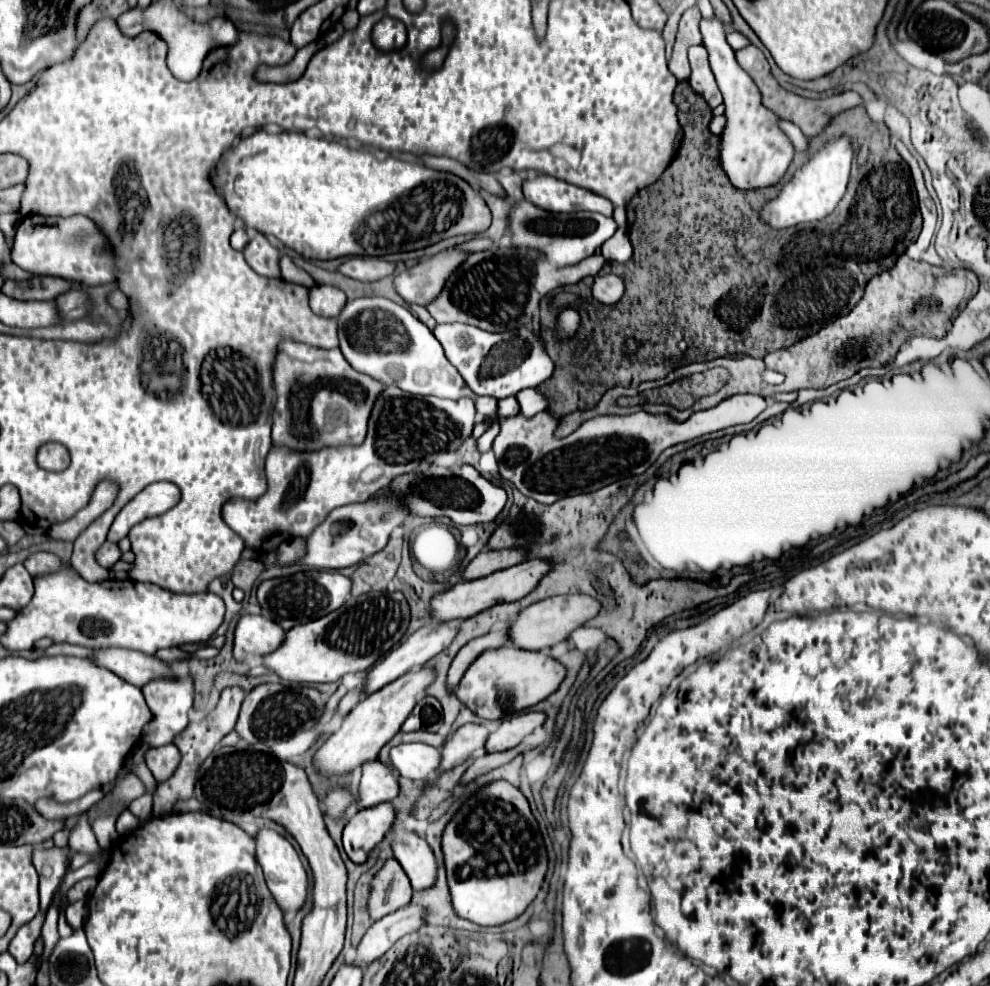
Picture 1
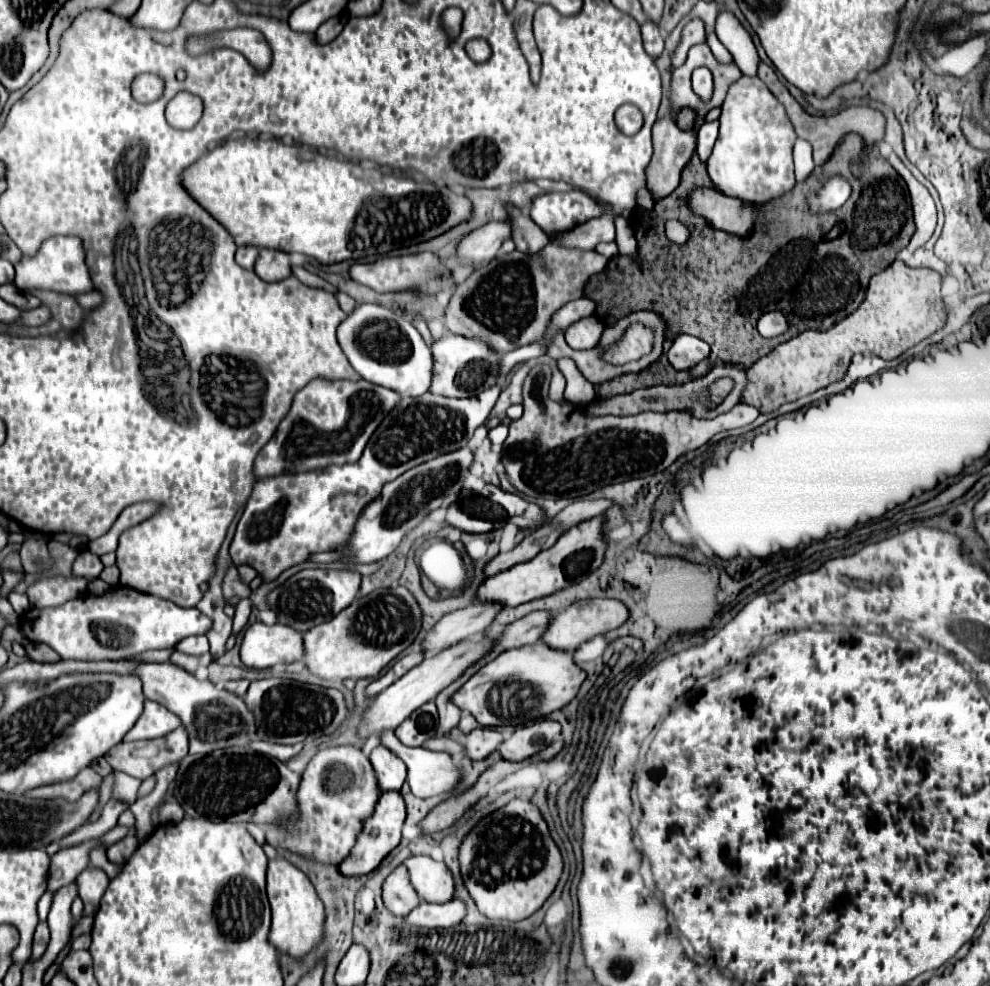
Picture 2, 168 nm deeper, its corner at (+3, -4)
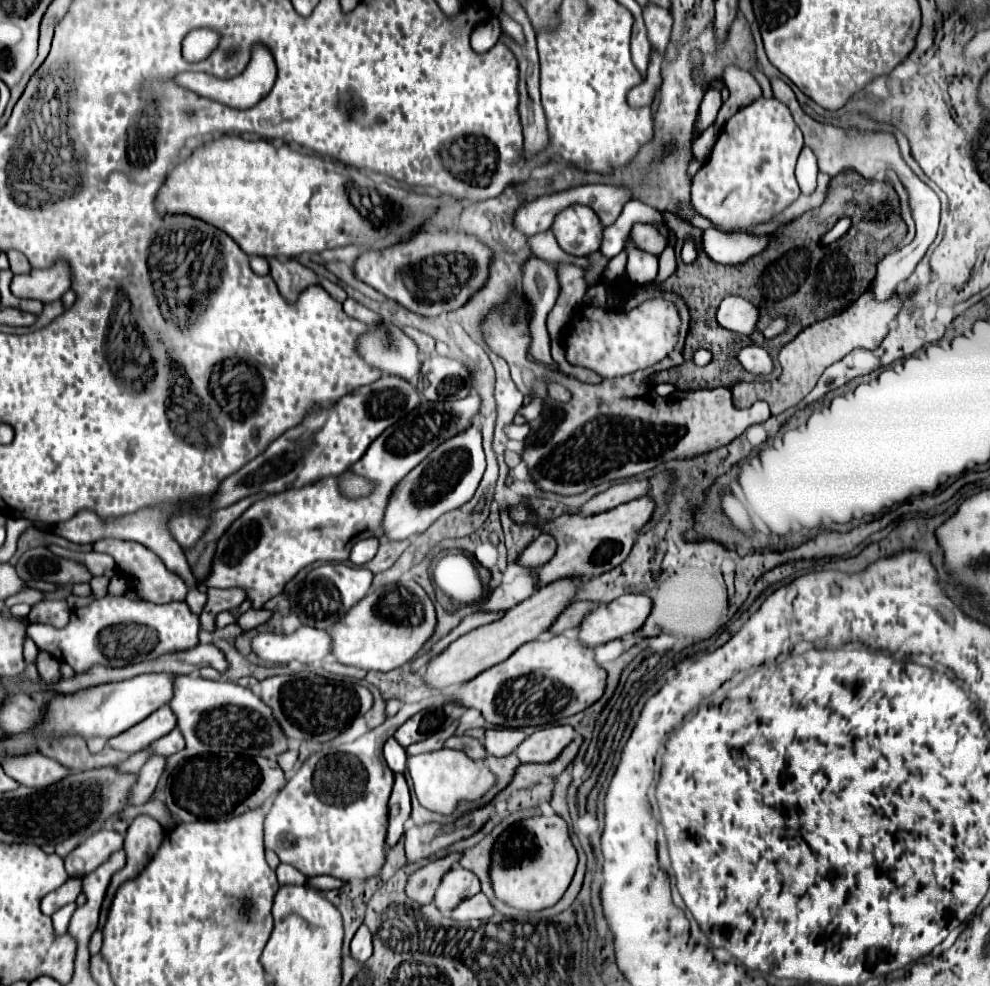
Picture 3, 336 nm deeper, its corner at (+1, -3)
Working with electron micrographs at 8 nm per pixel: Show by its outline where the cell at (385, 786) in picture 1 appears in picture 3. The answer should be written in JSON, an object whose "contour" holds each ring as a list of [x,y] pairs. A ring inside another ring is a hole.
{"contour":[[[393,737],[387,739],[383,755],[385,755],[385,761],[387,761],[387,765],[389,765],[389,769],[391,769],[393,773],[405,773],[405,769],[407,769],[405,749],[403,749]]]}

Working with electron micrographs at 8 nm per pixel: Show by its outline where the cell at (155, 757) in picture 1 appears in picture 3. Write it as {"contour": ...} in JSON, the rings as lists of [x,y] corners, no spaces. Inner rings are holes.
{"contour":[[[137,815],[133,819],[133,823],[129,825],[127,829],[127,835],[125,835],[125,853],[127,853],[127,863],[123,869],[119,869],[113,877],[111,877],[111,883],[109,883],[109,889],[107,889],[104,901],[101,906],[98,929],[102,930],[105,921],[107,920],[107,913],[109,912],[109,903],[117,891],[117,887],[131,879],[133,875],[137,875],[145,865],[147,861],[153,857],[153,853],[159,849],[161,845],[161,839],[163,839],[165,831],[163,827],[149,815]]]}

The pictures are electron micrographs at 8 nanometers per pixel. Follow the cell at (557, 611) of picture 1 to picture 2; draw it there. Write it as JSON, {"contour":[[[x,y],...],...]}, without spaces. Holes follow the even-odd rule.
{"contour":[[[591,598],[591,600],[585,600],[585,606],[575,602],[573,606],[565,608],[563,612],[553,614],[549,628],[543,634],[543,642],[549,644],[551,648],[575,652],[583,642],[587,642],[599,634],[605,634],[609,630],[619,628],[623,622],[627,622],[627,618],[629,618],[627,606],[615,598]]]}

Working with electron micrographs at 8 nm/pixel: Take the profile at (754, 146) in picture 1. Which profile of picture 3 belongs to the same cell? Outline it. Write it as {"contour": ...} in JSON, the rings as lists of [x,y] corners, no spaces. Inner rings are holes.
{"contour":[[[761,95],[723,125],[711,159],[695,173],[695,185],[691,187],[695,209],[721,231],[739,231],[769,221],[799,197],[795,161],[801,147],[803,133],[787,111],[787,105],[775,97],[767,99]]]}

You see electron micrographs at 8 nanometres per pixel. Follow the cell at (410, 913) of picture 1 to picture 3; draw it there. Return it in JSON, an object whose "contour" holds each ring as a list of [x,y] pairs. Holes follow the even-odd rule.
{"contour":[[[477,893],[475,897],[463,899],[453,911],[451,911],[451,919],[453,921],[471,921],[471,919],[487,919],[491,917],[495,911],[489,903],[489,899],[483,893]]]}

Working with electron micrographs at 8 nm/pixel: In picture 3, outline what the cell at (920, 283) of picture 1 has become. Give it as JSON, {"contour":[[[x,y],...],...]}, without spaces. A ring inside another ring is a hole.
{"contour":[[[873,285],[843,313],[835,315],[835,317],[827,317],[807,329],[803,329],[803,333],[799,333],[791,343],[787,343],[781,353],[779,353],[779,361],[781,361],[781,377],[777,381],[749,381],[749,383],[739,383],[731,389],[733,393],[733,403],[739,409],[751,407],[755,401],[767,401],[771,407],[771,413],[783,413],[789,407],[795,407],[819,381],[821,373],[833,365],[835,361],[841,361],[847,353],[851,353],[853,349],[869,349],[875,351],[881,341],[885,339],[885,335],[889,333],[889,325],[893,319],[897,319],[903,301],[907,299],[907,293],[893,293],[891,297],[879,301],[873,293]]]}

